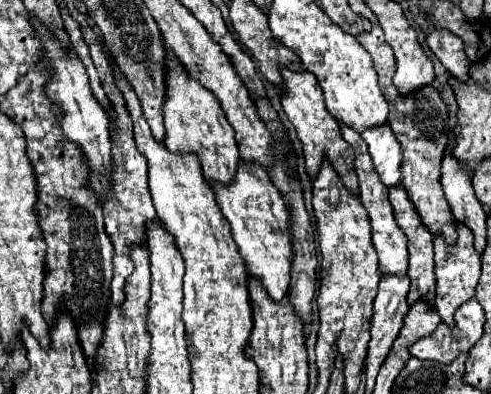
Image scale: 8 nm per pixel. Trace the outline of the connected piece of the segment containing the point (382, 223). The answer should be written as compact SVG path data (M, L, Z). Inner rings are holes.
M359 169L359 199L369 213L371 231L373 231L373 245L375 245L375 251L379 255L379 269L387 271L387 273L401 275L403 271L407 271L407 235L395 223L393 207L387 199L387 187L381 183L375 169L371 169L371 171Z

